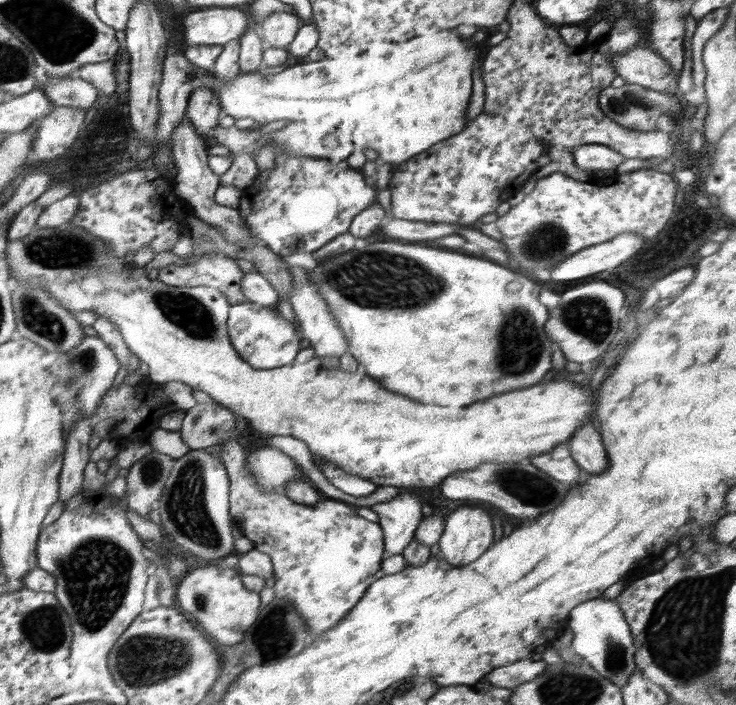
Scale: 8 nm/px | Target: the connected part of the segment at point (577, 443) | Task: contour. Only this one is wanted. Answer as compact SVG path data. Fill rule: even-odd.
M588 422L580 426L567 442L574 462L584 475L602 475L610 466L605 446L600 438L601 434L596 432L593 422Z

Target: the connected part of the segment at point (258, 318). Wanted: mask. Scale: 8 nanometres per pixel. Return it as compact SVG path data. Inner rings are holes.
M249 301L230 308L229 339L240 358L255 369L275 369L290 364L301 350L295 327L280 315L277 308L260 306Z

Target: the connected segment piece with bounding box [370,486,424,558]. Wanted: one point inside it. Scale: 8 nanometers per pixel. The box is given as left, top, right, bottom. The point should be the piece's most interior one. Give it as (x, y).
(399, 518)

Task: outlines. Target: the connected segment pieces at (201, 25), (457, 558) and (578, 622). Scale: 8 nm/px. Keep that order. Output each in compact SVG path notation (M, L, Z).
M234 8L190 11L182 21L184 48L188 46L223 45L240 38L250 25L248 14Z
M458 508L444 519L440 556L454 566L477 561L494 543L492 518L480 508Z
M604 596L582 602L570 612L569 627L573 632L570 644L572 650L582 657L585 665L596 670L600 676L610 680L614 686L624 688L634 674L634 640L625 615L622 614L616 598L608 600Z

